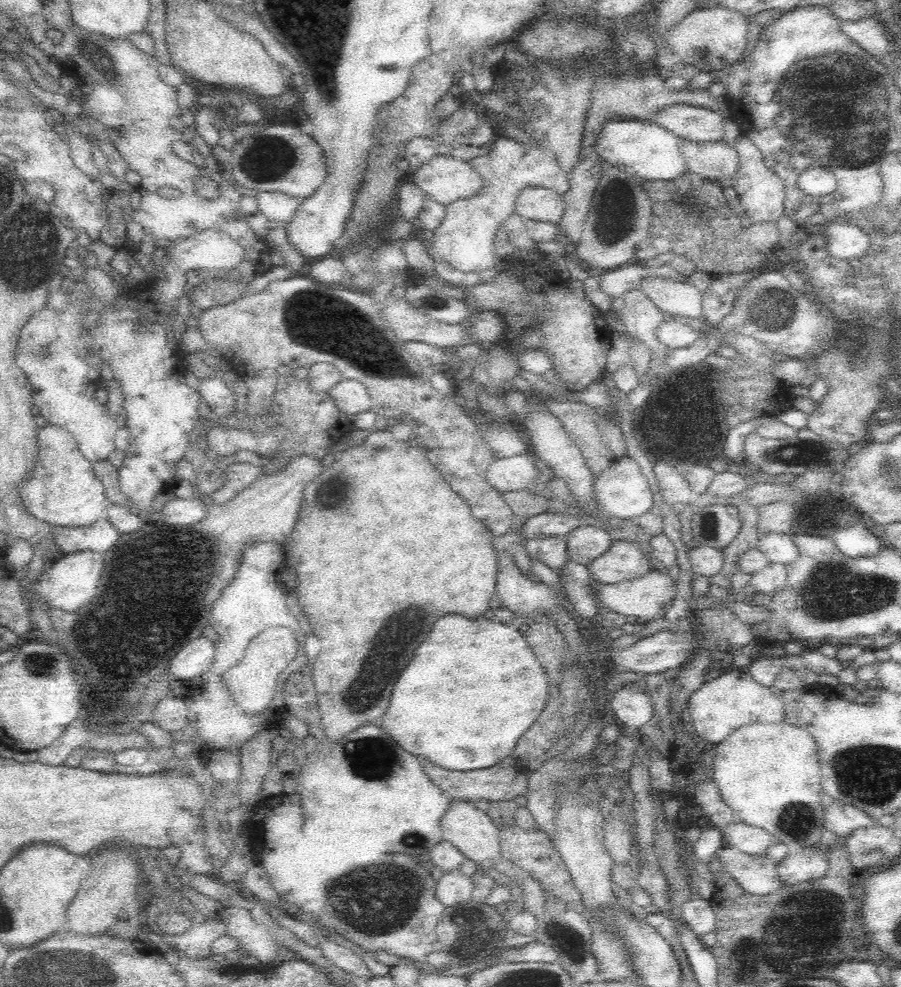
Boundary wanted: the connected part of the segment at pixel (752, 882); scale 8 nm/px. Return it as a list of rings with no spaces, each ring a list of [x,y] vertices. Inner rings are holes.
[[[724,845],[718,852],[722,870],[752,895],[764,896],[780,888],[777,864],[767,855],[749,855]]]

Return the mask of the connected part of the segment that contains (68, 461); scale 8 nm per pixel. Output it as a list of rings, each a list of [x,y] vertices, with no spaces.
[[[48,424],[40,428],[34,470],[20,484],[22,503],[38,520],[59,527],[89,527],[103,518],[107,497],[102,481],[81,454],[80,444],[64,428]]]

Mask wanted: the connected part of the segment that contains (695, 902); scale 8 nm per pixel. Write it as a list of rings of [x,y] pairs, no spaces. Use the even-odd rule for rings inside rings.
[[[693,896],[682,904],[680,910],[681,921],[689,925],[699,940],[715,930],[715,913],[710,901]]]

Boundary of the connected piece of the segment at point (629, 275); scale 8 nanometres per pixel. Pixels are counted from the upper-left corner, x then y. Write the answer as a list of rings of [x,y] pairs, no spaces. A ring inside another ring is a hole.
[[[634,260],[630,264],[601,273],[600,289],[612,298],[622,297],[631,290],[640,289],[640,282],[646,277],[680,279],[683,276],[667,262],[650,268],[646,267],[644,263]]]

